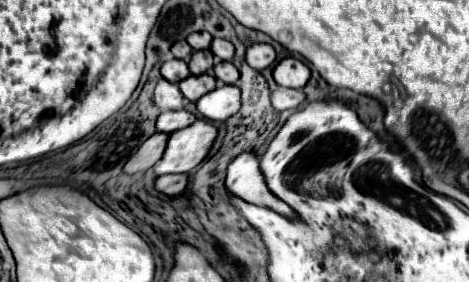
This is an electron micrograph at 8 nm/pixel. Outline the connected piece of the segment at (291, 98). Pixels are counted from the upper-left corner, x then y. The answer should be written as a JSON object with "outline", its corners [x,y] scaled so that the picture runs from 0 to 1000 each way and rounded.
{"outline":[[[593,316],[588,330],[580,330],[580,372],[593,394],[606,387],[631,387],[652,358],[652,337],[644,316]]]}

